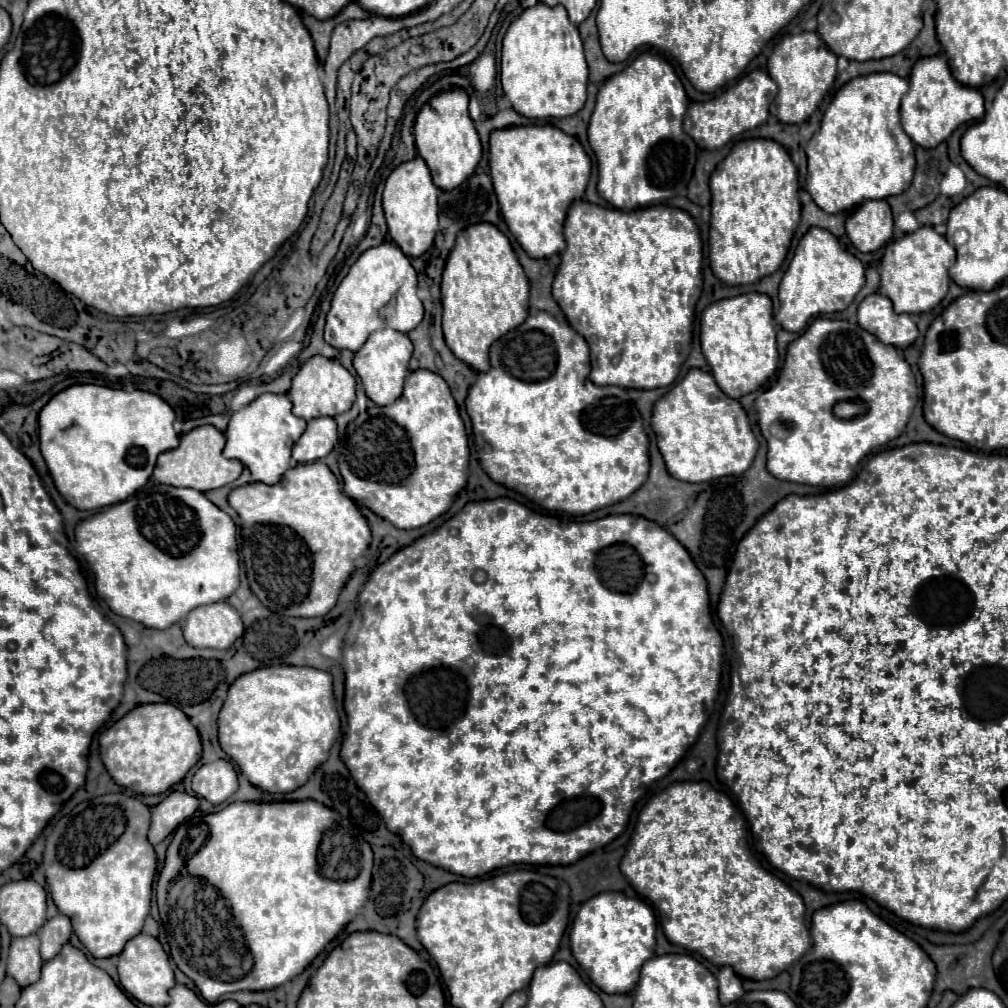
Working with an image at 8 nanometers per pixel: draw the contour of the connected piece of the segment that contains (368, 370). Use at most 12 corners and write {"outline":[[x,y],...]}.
{"outline":[[392,328],[354,356],[366,396],[390,406],[408,376],[412,342]]}

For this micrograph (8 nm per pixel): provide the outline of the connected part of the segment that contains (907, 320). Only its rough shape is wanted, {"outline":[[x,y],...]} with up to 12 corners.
{"outline":[[878,292],[858,306],[858,324],[896,348],[918,338],[916,322]]}

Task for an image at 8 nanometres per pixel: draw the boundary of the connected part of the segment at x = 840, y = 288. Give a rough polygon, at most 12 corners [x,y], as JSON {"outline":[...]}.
{"outline":[[822,228],[800,240],[776,322],[846,310],[864,266]]}

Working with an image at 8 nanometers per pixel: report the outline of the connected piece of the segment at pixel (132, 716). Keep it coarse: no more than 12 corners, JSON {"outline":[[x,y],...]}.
{"outline":[[142,704],[100,734],[112,780],[162,794],[200,760],[188,716]]}

